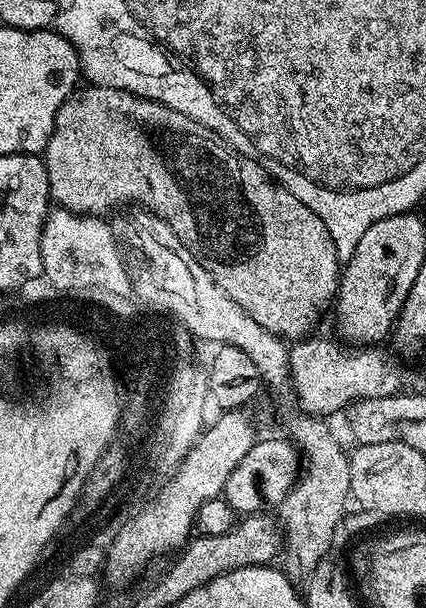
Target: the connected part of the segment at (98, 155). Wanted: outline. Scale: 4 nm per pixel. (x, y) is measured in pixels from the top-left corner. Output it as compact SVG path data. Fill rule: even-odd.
M79 86L64 101L64 105L60 105L60 109L56 113L52 137L46 146L44 158L48 169L51 200L61 207L67 207L75 215L102 217L107 214L105 211L110 211L113 207L120 206L121 203L130 203L135 199L138 202L135 204L159 215L170 226L172 233L176 233L176 237L194 254L196 261L200 261L200 265L204 265L204 269L208 269L212 281L220 290L236 301L237 305L240 305L240 308L244 309L244 312L248 313L248 316L252 317L257 325L262 325L264 329L283 340L297 341L307 338L313 332L310 330L317 325L318 318L325 313L326 306L329 303L331 306L335 302L340 278L340 260L336 253L336 245L332 241L324 221L320 221L320 217L316 217L316 213L312 213L312 209L308 209L308 205L304 205L304 201L300 201L300 197L296 197L277 179L271 177L257 161L234 150L219 135L212 133L204 125L192 121L192 117L184 117L184 113L176 113L176 109L168 109L155 99L133 95L132 92L123 91L120 87Z

